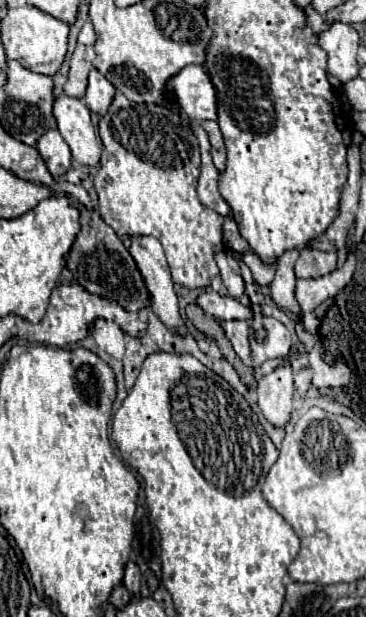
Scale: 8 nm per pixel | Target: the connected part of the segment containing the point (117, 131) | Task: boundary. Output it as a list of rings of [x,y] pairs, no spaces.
[[[117,93],[109,113],[99,121],[99,135],[109,155],[107,165],[103,165],[95,177],[95,191],[99,195],[99,213],[103,221],[117,235],[155,235],[165,249],[173,281],[187,289],[207,289],[211,279],[219,275],[215,253],[223,249],[223,217],[201,205],[197,197],[195,189],[199,177],[199,143],[187,119],[163,105],[135,103]]]

